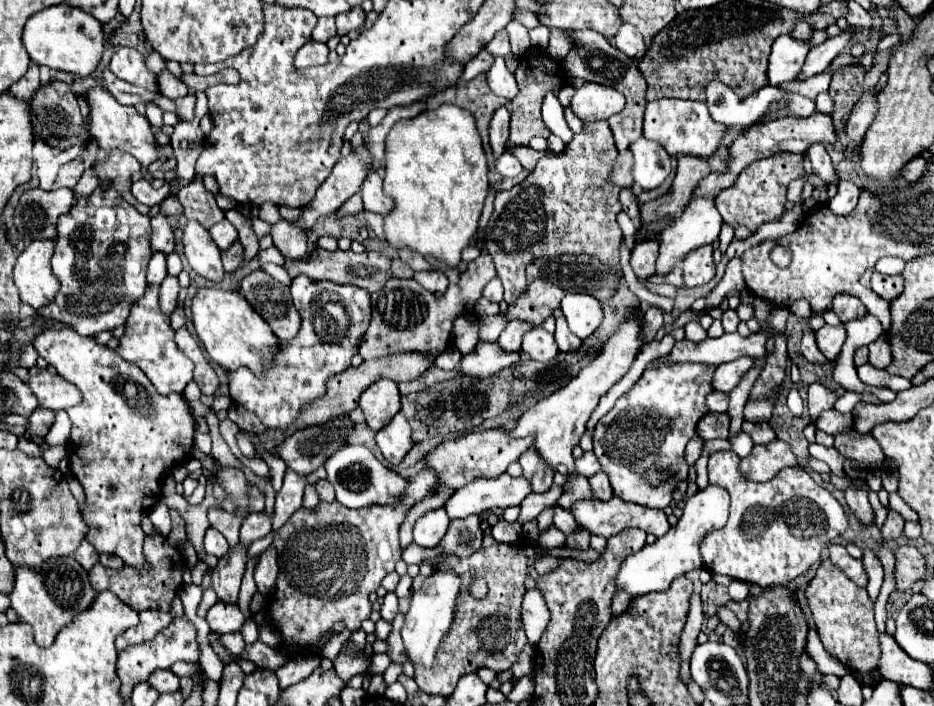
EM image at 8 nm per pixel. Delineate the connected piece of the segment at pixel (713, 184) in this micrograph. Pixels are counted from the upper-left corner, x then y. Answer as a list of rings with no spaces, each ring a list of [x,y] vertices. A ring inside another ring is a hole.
[[[813,114],[809,118],[785,116],[785,118],[765,120],[761,124],[755,124],[749,130],[745,130],[743,134],[739,134],[739,138],[735,138],[735,142],[729,146],[727,170],[723,174],[711,172],[707,178],[703,178],[703,182],[699,182],[699,186],[693,192],[693,200],[699,198],[699,196],[711,196],[711,198],[715,198],[721,190],[733,186],[733,182],[741,174],[741,170],[747,168],[751,162],[769,158],[769,156],[773,156],[773,154],[777,154],[781,150],[789,150],[793,154],[805,154],[807,146],[813,144],[813,142],[835,142],[833,124],[831,124],[831,116],[829,114]]]

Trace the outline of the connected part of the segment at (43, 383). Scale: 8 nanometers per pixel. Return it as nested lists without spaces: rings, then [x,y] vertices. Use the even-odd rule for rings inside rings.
[[[37,366],[29,370],[29,388],[37,396],[39,406],[59,412],[69,406],[75,406],[81,402],[81,392],[63,380],[59,374],[49,374],[47,370],[39,370]]]

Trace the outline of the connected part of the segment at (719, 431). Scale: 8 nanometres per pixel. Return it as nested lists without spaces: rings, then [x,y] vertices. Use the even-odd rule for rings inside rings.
[[[705,414],[697,424],[697,432],[701,438],[729,438],[729,414]]]

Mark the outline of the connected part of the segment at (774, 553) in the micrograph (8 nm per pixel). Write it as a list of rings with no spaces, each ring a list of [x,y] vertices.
[[[731,450],[715,452],[709,456],[709,484],[727,488],[731,496],[731,512],[729,520],[721,530],[715,530],[705,536],[701,542],[701,556],[705,566],[715,574],[733,576],[737,580],[757,584],[761,588],[769,588],[775,584],[787,584],[797,576],[805,574],[811,564],[819,560],[821,548],[833,538],[841,536],[849,530],[849,518],[843,506],[835,500],[835,496],[819,486],[803,468],[793,466],[781,470],[769,482],[751,482],[739,476],[739,456]]]

